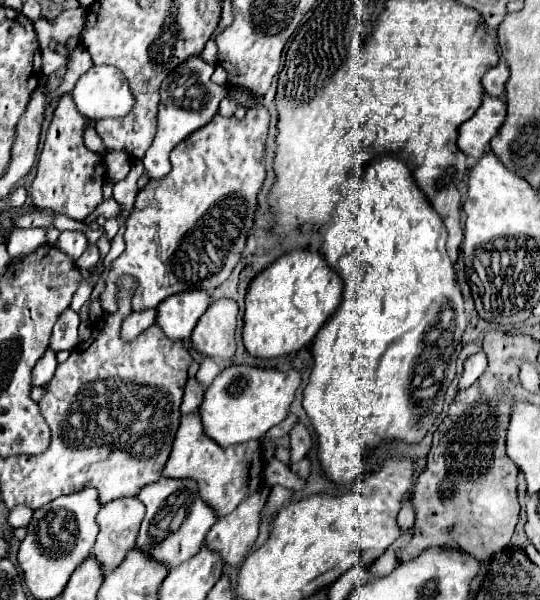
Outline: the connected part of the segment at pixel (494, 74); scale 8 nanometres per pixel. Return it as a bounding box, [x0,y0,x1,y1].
[483,60,507,98]

